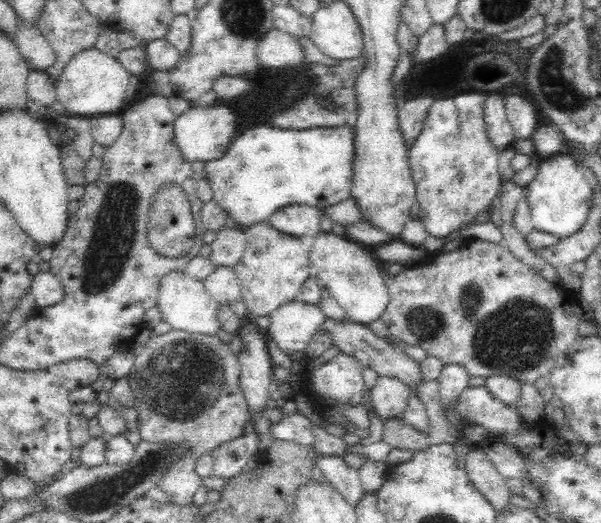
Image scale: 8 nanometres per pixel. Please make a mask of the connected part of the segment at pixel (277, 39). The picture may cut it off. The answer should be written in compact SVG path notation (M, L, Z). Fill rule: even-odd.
M273 28L258 39L256 61L271 69L295 68L304 63L301 48L295 36Z

